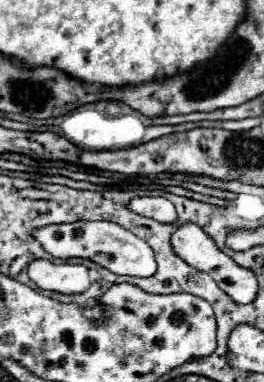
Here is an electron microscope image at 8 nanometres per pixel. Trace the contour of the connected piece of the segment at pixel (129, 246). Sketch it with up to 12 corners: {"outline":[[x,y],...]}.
{"outline":[[114,222],[32,232],[52,258],[86,258],[150,278],[152,248]]}

